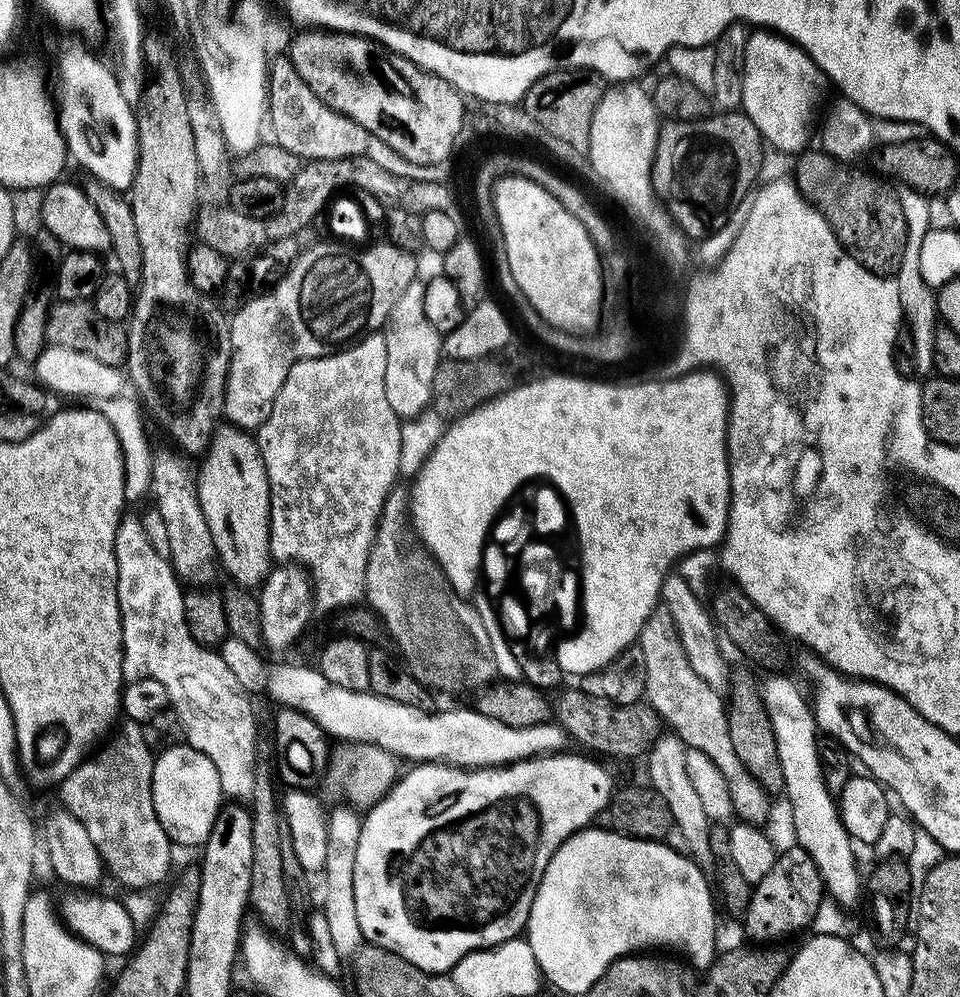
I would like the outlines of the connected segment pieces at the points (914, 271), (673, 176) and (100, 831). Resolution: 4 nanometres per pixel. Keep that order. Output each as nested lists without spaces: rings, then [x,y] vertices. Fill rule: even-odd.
[[[901,187],[898,192],[902,202],[902,210],[906,214],[906,226],[908,237],[906,238],[906,250],[902,254],[900,269],[896,271],[895,282],[898,286],[898,298],[900,310],[906,332],[913,342],[915,371],[922,376],[929,375],[933,371],[934,334],[941,319],[938,307],[938,296],[933,285],[923,281],[922,267],[919,266],[919,254],[921,253],[922,238],[933,227],[932,208],[928,205],[929,197],[912,188]]]
[[[728,110],[722,115],[725,116],[709,114],[702,120],[668,120],[660,125],[662,144],[656,144],[660,172],[652,174],[652,185],[656,199],[667,208],[676,227],[689,241],[700,242],[727,225],[732,212],[753,191],[752,183],[760,180],[759,167],[766,149],[760,131],[743,111]]]
[[[142,727],[139,730],[118,730],[112,745],[101,754],[100,760],[85,759],[71,774],[65,776],[58,785],[59,803],[72,812],[74,818],[80,820],[82,826],[93,839],[94,846],[100,855],[103,867],[108,868],[128,886],[130,890],[148,890],[151,884],[164,880],[168,876],[168,867],[172,864],[173,845],[164,832],[159,818],[152,805],[152,789],[147,783],[136,784],[132,780],[120,780],[120,768],[125,768],[136,780],[151,781],[154,752],[143,741]]]

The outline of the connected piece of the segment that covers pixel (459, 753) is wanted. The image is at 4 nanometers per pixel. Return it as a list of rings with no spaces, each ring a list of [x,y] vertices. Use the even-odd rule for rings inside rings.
[[[231,636],[222,641],[218,651],[223,661],[226,662],[227,668],[235,675],[235,680],[241,684],[245,692],[253,695],[266,692],[267,696],[277,703],[277,707],[296,709],[296,711],[309,716],[319,727],[321,733],[326,736],[328,734],[336,737],[334,738],[336,740],[349,743],[374,744],[391,752],[397,758],[404,756],[406,759],[412,760],[408,762],[443,762],[467,768],[503,767],[518,760],[547,753],[559,753],[567,747],[565,746],[566,742],[568,743],[567,733],[554,722],[528,727],[510,727],[470,706],[434,714],[435,712],[424,708],[406,706],[404,703],[384,699],[374,695],[370,690],[358,692],[342,689],[328,682],[314,666],[310,668],[298,664],[264,664],[260,658],[261,655],[256,650]]]

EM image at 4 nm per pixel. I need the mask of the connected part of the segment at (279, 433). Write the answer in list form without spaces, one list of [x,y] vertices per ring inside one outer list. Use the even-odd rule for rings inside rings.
[[[369,334],[357,339],[351,346],[333,350],[327,356],[298,361],[286,374],[286,380],[282,383],[282,388],[273,402],[270,416],[258,429],[258,443],[266,466],[268,485],[270,486],[270,502],[272,503],[272,521],[269,523],[272,559],[276,562],[303,565],[314,581],[315,607],[320,610],[325,608],[328,612],[334,611],[335,608],[347,610],[359,605],[365,599],[368,554],[372,545],[376,543],[376,527],[383,513],[384,503],[392,489],[397,487],[400,476],[399,442],[402,420],[396,416],[394,410],[391,409],[389,399],[386,398],[386,383],[383,382],[386,376],[386,354],[387,344],[383,335]]]

